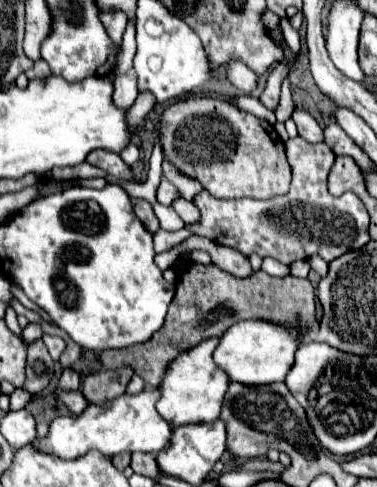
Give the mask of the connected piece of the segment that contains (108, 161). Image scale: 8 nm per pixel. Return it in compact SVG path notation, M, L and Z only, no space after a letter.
M96 150L96 152L90 152L88 154L88 162L92 166L98 166L102 170L106 170L108 174L120 178L120 180L130 180L132 178L132 172L128 168L128 164L122 162L122 158L114 152L104 152L104 150Z

